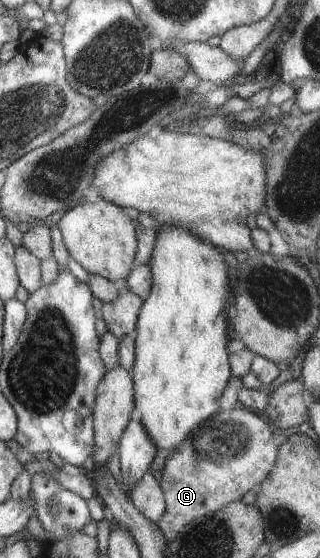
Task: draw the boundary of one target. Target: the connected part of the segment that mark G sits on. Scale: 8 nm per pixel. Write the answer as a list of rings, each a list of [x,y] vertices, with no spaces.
[[[236,405],[229,410],[220,410],[216,415],[211,415],[206,423],[200,425],[196,433],[182,440],[177,447],[177,450],[165,454],[165,466],[161,472],[162,480],[159,482],[165,495],[165,510],[156,525],[168,542],[195,519],[213,514],[229,503],[241,500],[250,490],[257,490],[273,470],[279,450],[273,442],[268,420],[260,413],[254,413],[242,405]]]

